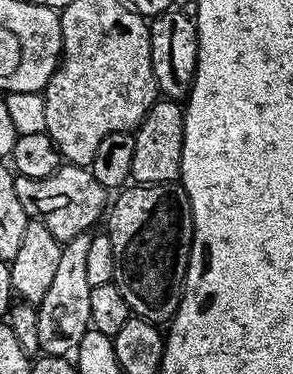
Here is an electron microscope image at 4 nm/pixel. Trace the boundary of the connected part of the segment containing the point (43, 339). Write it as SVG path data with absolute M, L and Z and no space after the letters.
M81 234L65 243L60 256L60 264L56 267L56 276L48 292L44 292L44 300L37 303L38 311L37 335L39 351L52 358L64 358L77 351L80 340L84 340L87 330L91 329L92 316L90 285L87 275L88 246L91 235Z

